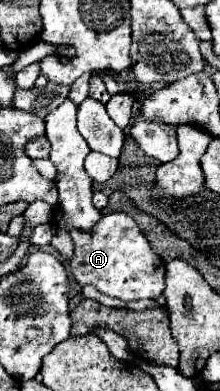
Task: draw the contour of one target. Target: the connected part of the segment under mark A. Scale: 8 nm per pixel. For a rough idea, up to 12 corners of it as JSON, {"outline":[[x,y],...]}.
{"outline":[[135,220],[71,232],[73,278],[119,300],[163,294],[165,264]]}

